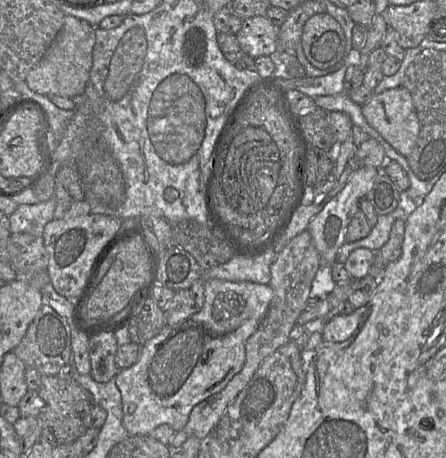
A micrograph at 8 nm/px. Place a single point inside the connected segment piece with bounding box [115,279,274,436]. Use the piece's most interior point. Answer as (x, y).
(186, 363)

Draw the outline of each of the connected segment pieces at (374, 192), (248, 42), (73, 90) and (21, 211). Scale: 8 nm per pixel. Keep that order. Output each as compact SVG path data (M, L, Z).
M378 168L373 187L366 195L377 215L393 212L398 206L399 197L400 190L388 176L385 168Z
M266 16L244 19L237 33L241 51L252 58L269 56L278 48L279 27Z
M65 16L61 30L40 62L28 73L25 82L35 93L44 96L77 98L85 90L92 67L96 42L95 28L84 20Z
M55 196L37 204L21 204L9 215L11 234L27 233L33 236L43 236L47 223L54 219L57 204Z

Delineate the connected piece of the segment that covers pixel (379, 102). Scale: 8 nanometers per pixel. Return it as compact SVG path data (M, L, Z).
M403 86L373 94L362 113L379 134L402 156L408 157L420 132L409 91Z

